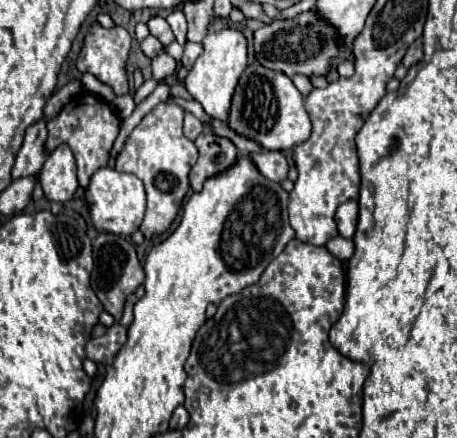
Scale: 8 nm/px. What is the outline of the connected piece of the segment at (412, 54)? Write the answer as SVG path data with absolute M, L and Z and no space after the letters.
M417 40L417 42L413 42L413 44L407 48L407 54L405 54L405 58L403 58L403 66L405 66L405 68L411 68L411 66L417 64L421 58L423 58L423 48L421 48L421 40Z

